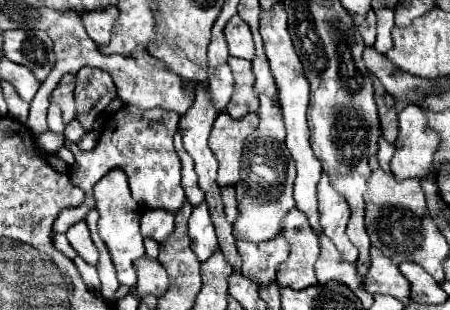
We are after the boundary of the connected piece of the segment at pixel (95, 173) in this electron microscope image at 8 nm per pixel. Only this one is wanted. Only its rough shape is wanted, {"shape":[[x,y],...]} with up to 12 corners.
{"shape":[[123,106],[69,178],[85,192],[53,232],[95,208],[93,187],[121,168],[133,198],[177,212],[185,202],[173,110]]}

